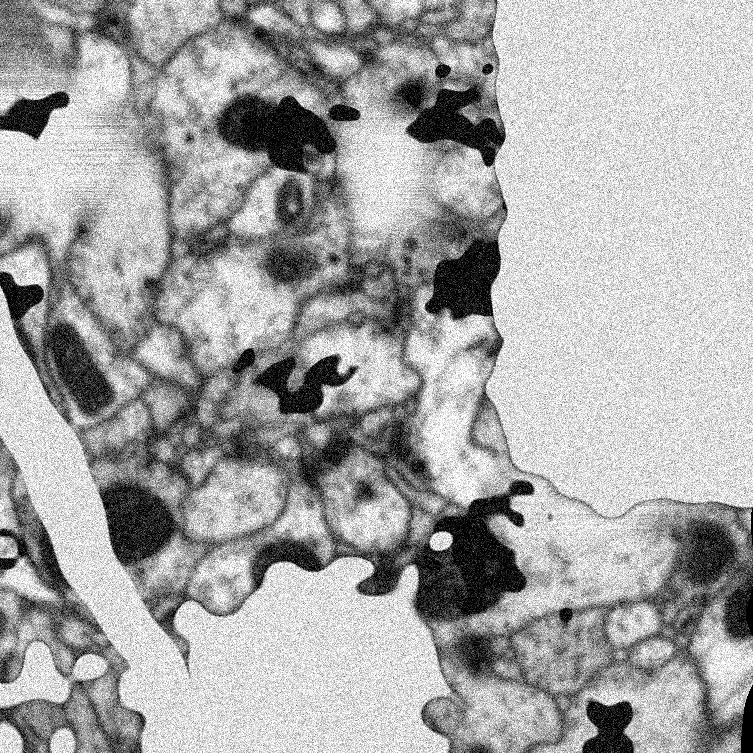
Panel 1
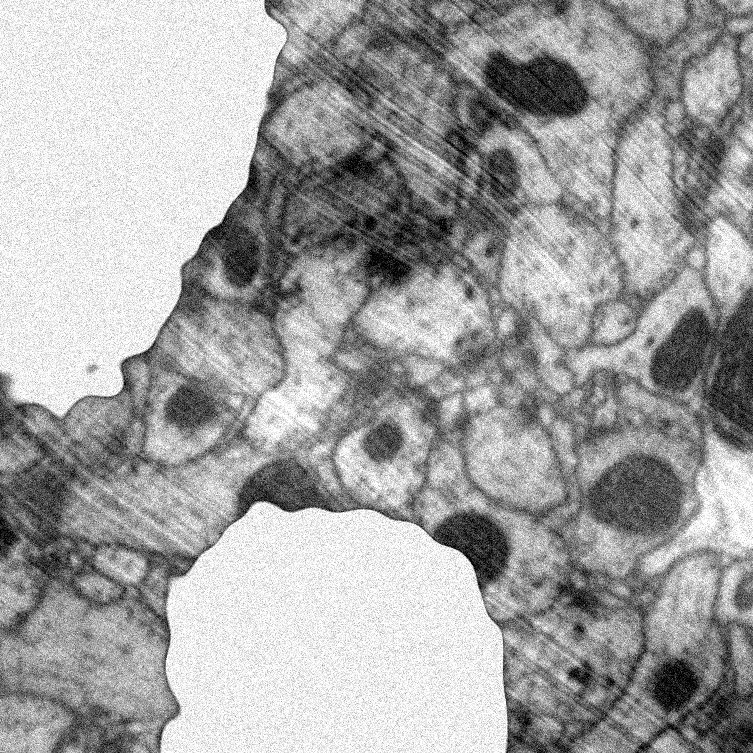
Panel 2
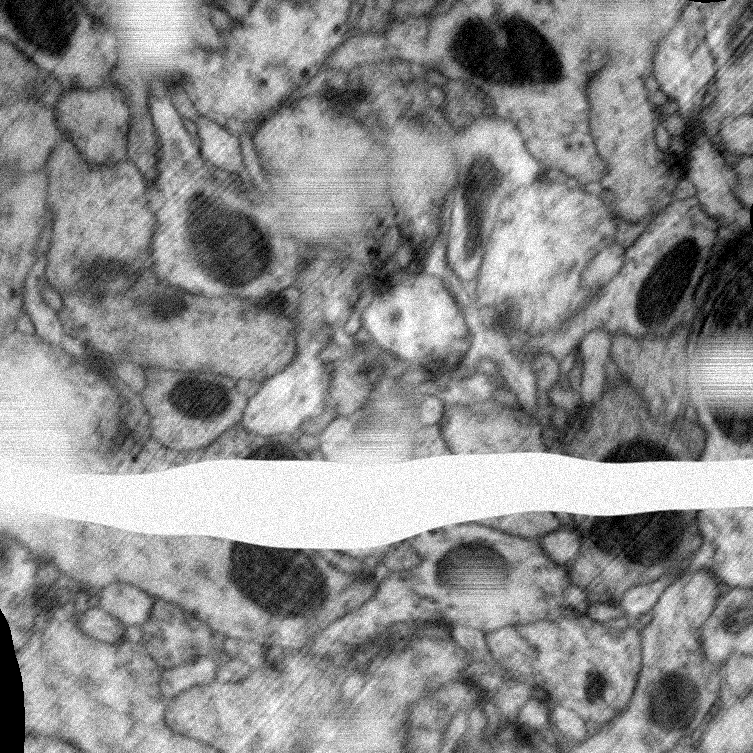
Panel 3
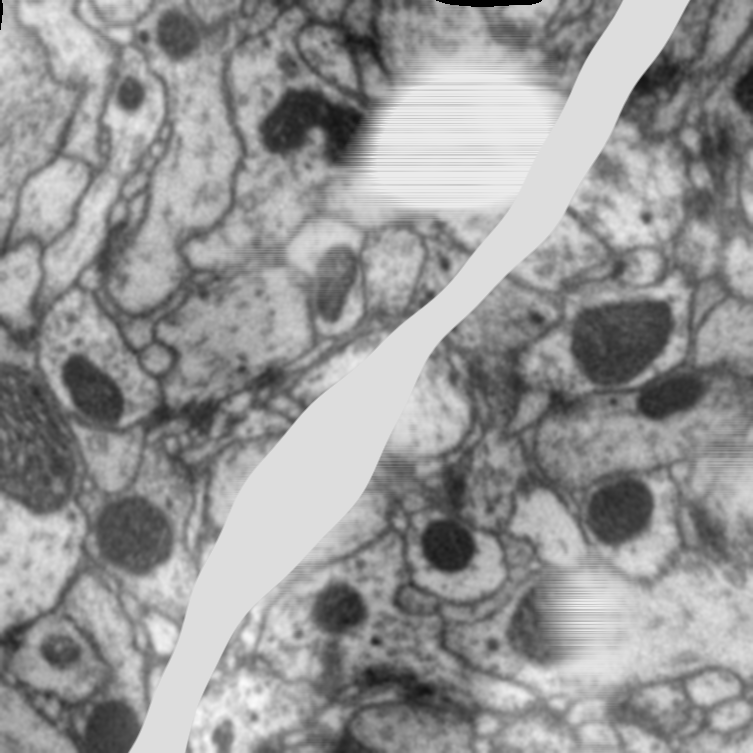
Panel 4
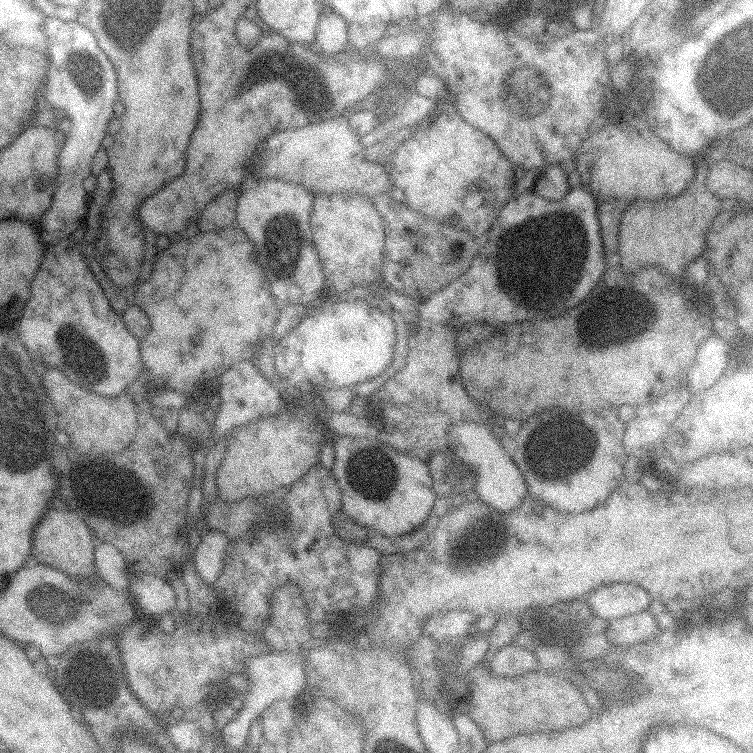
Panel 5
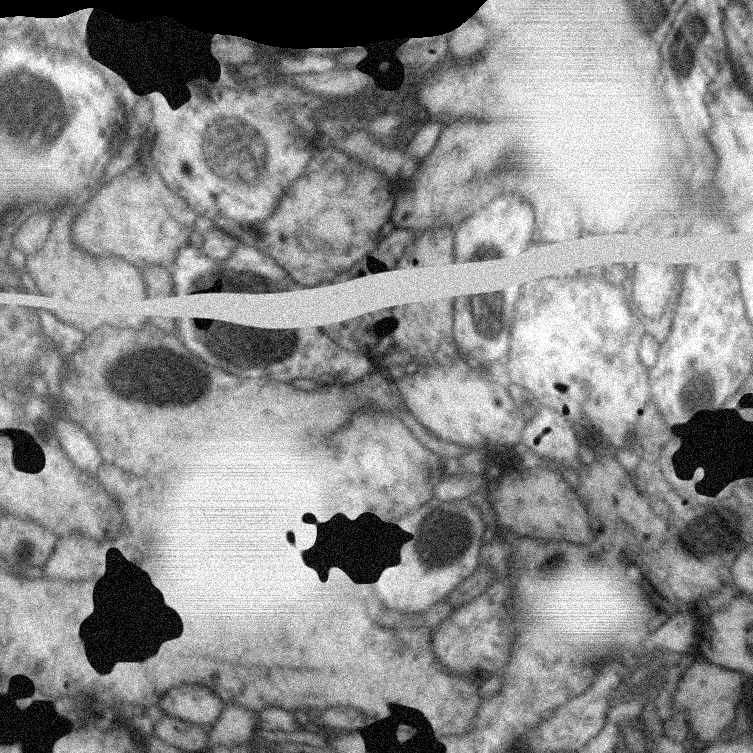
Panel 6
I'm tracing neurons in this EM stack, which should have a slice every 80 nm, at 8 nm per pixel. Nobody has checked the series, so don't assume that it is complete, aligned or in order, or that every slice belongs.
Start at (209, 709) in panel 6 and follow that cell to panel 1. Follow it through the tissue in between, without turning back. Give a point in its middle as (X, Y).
(625, 625)

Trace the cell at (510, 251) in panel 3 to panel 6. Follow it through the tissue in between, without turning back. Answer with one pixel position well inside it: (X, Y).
(576, 350)

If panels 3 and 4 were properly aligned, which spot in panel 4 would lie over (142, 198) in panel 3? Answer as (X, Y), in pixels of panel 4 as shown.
(704, 322)

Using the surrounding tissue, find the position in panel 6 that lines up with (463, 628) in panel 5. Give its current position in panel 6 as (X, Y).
(344, 726)

